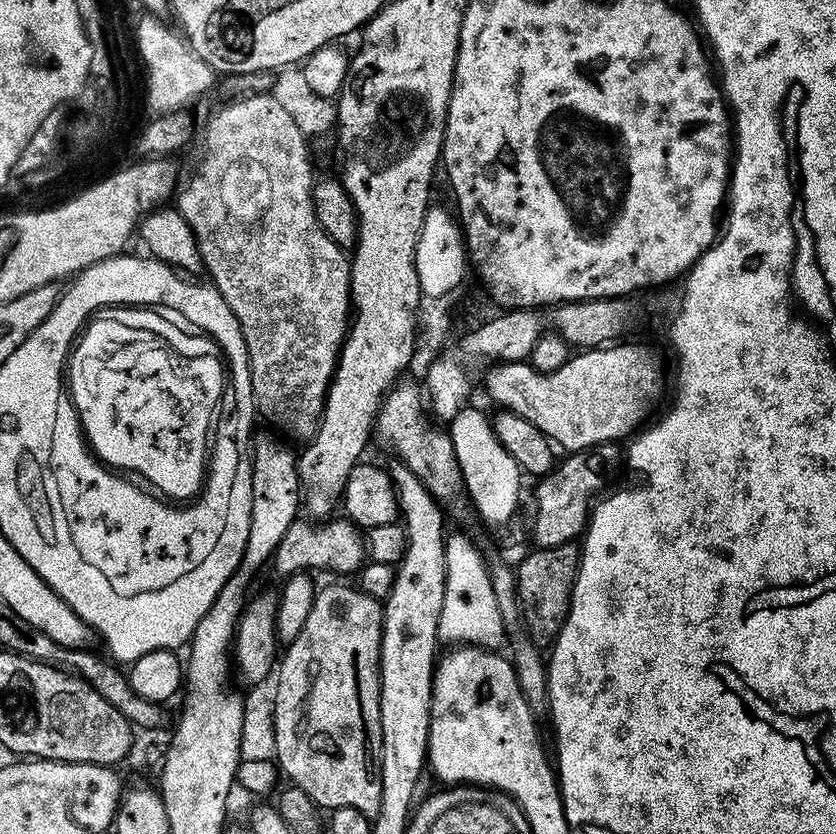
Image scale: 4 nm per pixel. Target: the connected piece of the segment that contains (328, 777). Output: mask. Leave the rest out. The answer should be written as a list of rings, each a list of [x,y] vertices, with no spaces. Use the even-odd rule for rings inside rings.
[[[332,584],[329,588],[321,587],[314,598],[314,606],[310,606],[310,614],[306,618],[306,626],[294,642],[290,642],[283,649],[282,659],[278,664],[278,696],[275,704],[276,727],[281,733],[297,728],[300,733],[296,740],[287,740],[284,734],[277,735],[276,754],[274,760],[279,771],[289,776],[291,783],[300,787],[309,795],[313,803],[321,809],[333,810],[342,807],[352,807],[365,814],[374,814],[380,808],[382,798],[382,722],[380,721],[380,643],[382,642],[382,626],[384,625],[384,609],[381,601],[361,591],[359,587],[347,588],[344,584]],[[304,656],[312,663],[312,681],[308,688],[304,685]]]

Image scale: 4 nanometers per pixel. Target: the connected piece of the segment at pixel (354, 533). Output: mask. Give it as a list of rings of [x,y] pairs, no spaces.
[[[297,518],[282,534],[282,542],[278,542],[274,565],[280,578],[292,576],[305,569],[329,568],[332,572],[359,573],[366,564],[366,536],[347,518],[328,518],[323,522],[313,522],[308,518]]]

